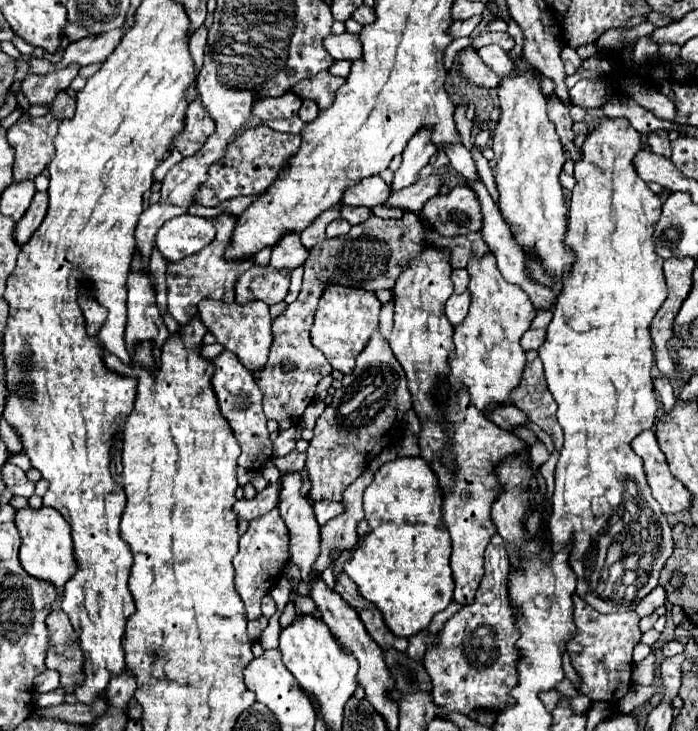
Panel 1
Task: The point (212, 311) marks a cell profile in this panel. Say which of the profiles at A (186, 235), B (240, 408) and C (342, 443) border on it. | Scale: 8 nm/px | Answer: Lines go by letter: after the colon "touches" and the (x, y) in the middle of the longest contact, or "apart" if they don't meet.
A: apart
B: touches (239, 360)
C: apart

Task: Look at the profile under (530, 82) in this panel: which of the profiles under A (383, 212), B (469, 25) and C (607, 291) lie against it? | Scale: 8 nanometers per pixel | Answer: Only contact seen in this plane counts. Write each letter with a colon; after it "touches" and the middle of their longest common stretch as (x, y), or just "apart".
A: apart
B: apart
C: touches (569, 250)

